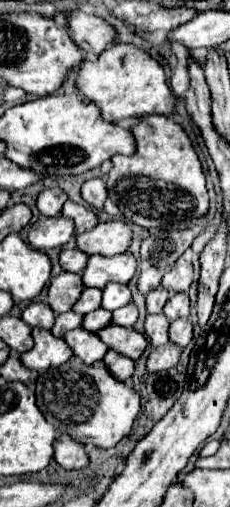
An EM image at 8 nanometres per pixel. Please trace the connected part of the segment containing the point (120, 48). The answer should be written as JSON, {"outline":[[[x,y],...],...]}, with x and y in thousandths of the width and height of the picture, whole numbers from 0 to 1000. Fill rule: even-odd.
{"outline":[[[483,87],[422,122],[361,122],[335,146],[335,174],[396,193],[474,241],[535,233],[622,233],[639,225],[743,225],[770,217],[778,193],[743,181],[709,130],[622,95],[578,87]],[[561,174],[561,178],[552,178]]]}

